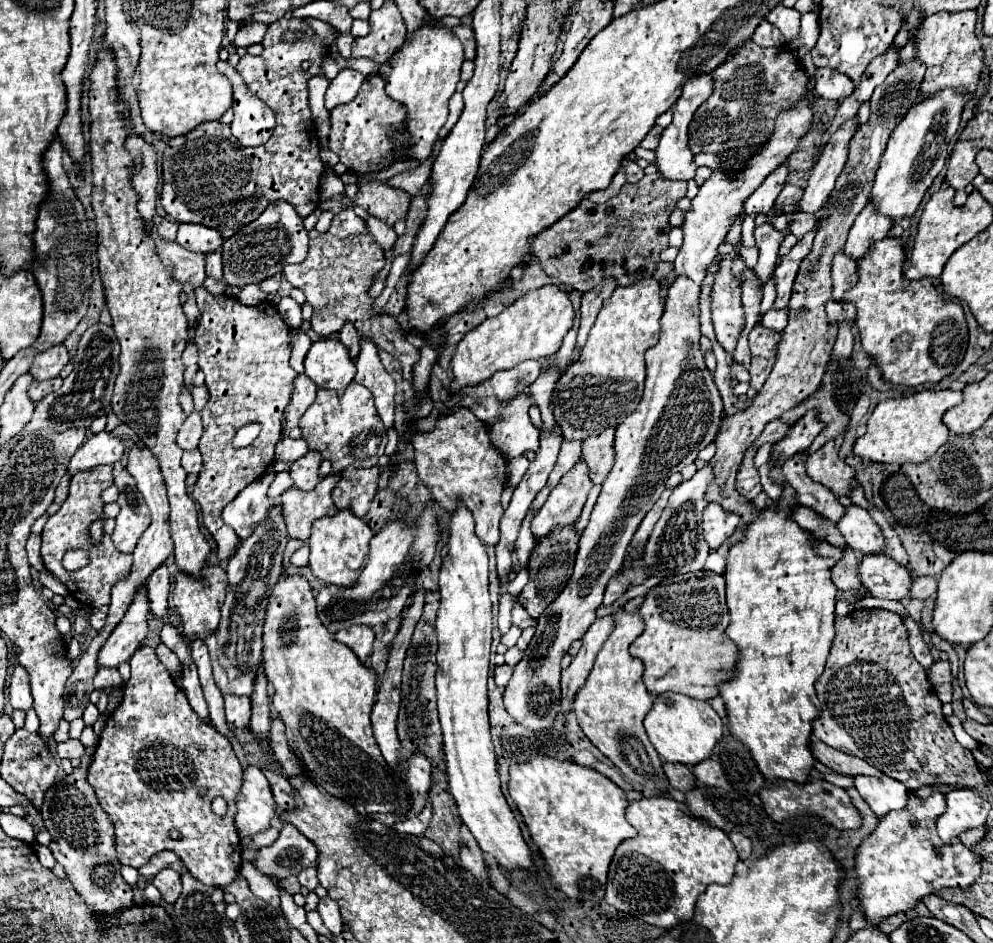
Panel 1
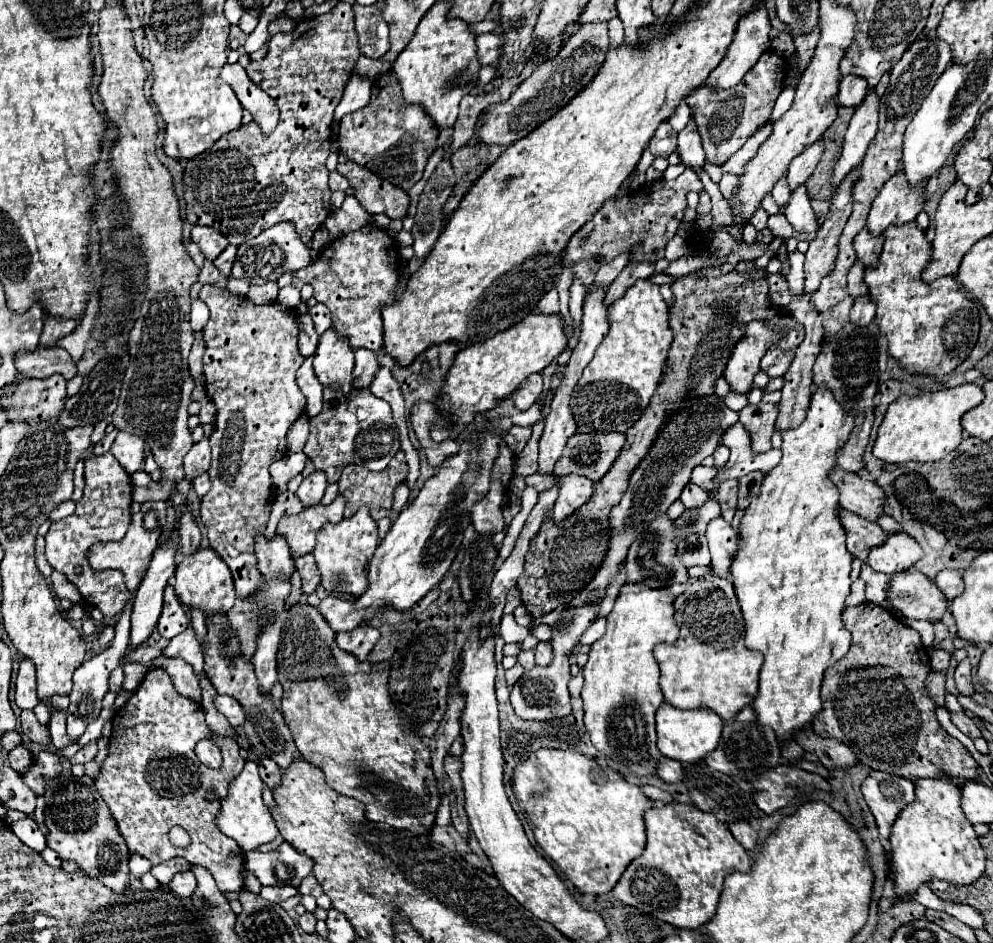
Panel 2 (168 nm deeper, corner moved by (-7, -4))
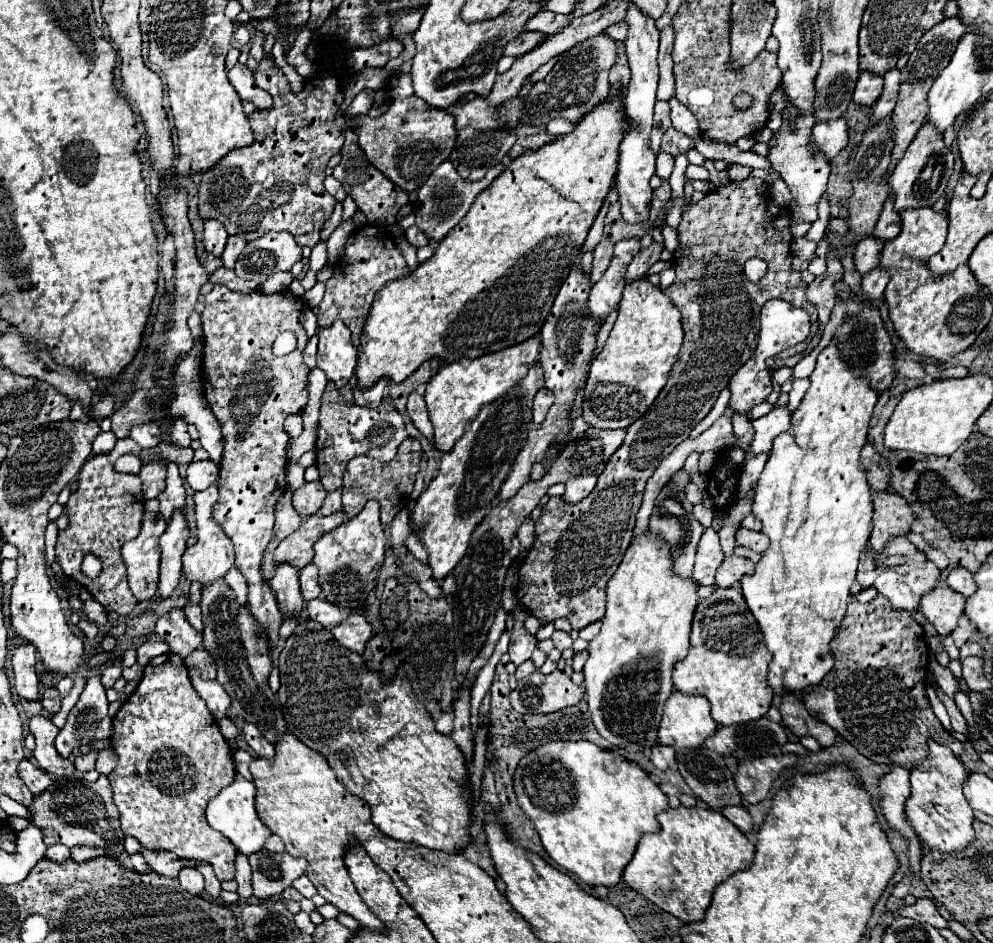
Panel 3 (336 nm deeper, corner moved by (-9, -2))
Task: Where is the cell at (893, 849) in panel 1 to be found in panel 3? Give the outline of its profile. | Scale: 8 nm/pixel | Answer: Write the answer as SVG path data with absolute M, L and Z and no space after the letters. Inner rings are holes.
M928 740L928 746L928 760L910 772L912 792L906 800L906 820L914 828L924 848L944 854L956 854L974 840L972 808L962 794L962 784L968 778L968 772L964 770L962 762L952 752L948 752L946 746L934 740Z

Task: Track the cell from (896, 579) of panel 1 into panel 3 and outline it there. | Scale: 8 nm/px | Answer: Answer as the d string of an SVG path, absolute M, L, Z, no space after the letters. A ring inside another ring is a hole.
M936 586L920 598L920 612L936 628L938 634L950 634L958 626L958 618L964 612L966 598L952 592L948 586Z

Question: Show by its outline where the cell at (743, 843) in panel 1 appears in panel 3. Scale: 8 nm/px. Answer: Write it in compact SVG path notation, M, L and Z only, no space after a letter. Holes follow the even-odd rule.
M728 806L728 808L722 808L722 814L728 818L728 820L734 820L736 822L736 826L738 826L738 830L742 830L744 834L748 834L750 830L752 830L752 818L750 818L750 814L748 814L748 810L746 808L742 808L742 806Z

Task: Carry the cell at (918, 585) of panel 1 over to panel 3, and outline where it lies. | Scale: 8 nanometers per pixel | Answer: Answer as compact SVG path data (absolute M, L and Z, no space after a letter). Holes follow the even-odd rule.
M962 566L950 570L950 574L948 574L948 578L946 578L946 584L948 584L952 590L960 592L962 596L966 596L966 598L976 592L976 584L974 584L972 574L970 574L966 568L962 568Z

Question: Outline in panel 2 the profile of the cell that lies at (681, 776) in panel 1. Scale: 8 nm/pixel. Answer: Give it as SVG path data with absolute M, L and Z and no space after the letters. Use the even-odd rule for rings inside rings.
M662 756L662 758L658 760L656 774L658 774L662 780L670 782L670 784L676 784L676 782L680 782L680 780L684 778L682 764L676 762L676 760L672 760L672 758L666 758L666 756Z

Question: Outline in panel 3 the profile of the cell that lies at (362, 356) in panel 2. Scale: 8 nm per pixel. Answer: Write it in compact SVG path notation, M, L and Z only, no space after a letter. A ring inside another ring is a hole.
M380 378L374 386L370 388L360 388L358 384L354 384L354 400L360 406L368 406L368 408L376 408L382 402L384 396L384 388L386 388L386 380L388 378Z

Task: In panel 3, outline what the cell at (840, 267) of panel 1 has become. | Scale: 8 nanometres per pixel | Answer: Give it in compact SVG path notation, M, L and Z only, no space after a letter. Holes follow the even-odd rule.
M886 200L884 208L880 212L880 218L878 218L876 226L874 226L872 236L880 238L882 242L888 242L888 240L896 238L898 232L900 232L900 216L896 214L892 200Z

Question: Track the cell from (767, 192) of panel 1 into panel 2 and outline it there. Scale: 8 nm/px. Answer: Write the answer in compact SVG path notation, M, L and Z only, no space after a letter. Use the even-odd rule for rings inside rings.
M816 140L814 144L806 146L806 150L802 150L798 154L798 158L792 160L790 168L788 168L788 184L790 190L794 190L794 186L800 186L802 182L806 182L810 178L810 174L814 172L816 164L820 162L824 152L824 140Z

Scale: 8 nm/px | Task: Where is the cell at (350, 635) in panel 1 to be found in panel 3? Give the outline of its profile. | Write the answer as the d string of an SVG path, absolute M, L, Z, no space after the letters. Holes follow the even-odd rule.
M352 614L342 624L334 626L332 634L348 650L362 654L366 648L366 642L372 638L372 626L364 616Z

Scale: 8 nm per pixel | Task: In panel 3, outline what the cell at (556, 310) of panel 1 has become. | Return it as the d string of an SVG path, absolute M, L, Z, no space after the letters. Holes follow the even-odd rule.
M534 336L524 344L516 344L500 352L442 364L438 374L428 382L424 394L428 416L434 426L434 446L442 452L452 450L454 442L464 434L464 426L468 424L468 420L472 420L482 406L490 404L492 400L498 400L500 396L504 396L504 392L516 388L516 384L520 384L520 380L524 380L524 376L528 374L528 368L538 362L538 356L540 340L538 336Z

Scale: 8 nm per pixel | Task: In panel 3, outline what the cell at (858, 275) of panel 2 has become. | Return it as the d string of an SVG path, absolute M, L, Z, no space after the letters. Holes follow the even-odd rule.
M866 236L856 244L854 266L856 266L856 272L860 272L860 276L866 276L868 272L872 272L872 268L876 268L880 264L882 246L884 246L884 242L874 236Z

